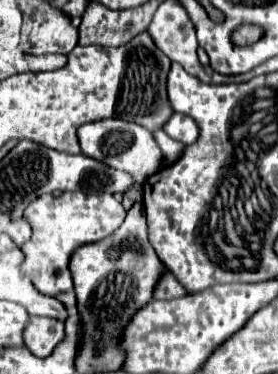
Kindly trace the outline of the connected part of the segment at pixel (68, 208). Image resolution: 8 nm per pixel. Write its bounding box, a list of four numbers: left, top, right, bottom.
[21,193,125,297]

